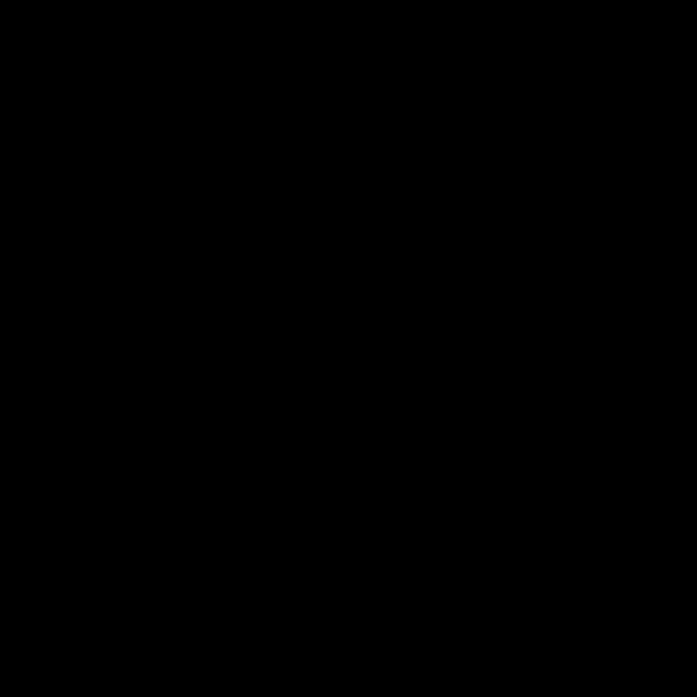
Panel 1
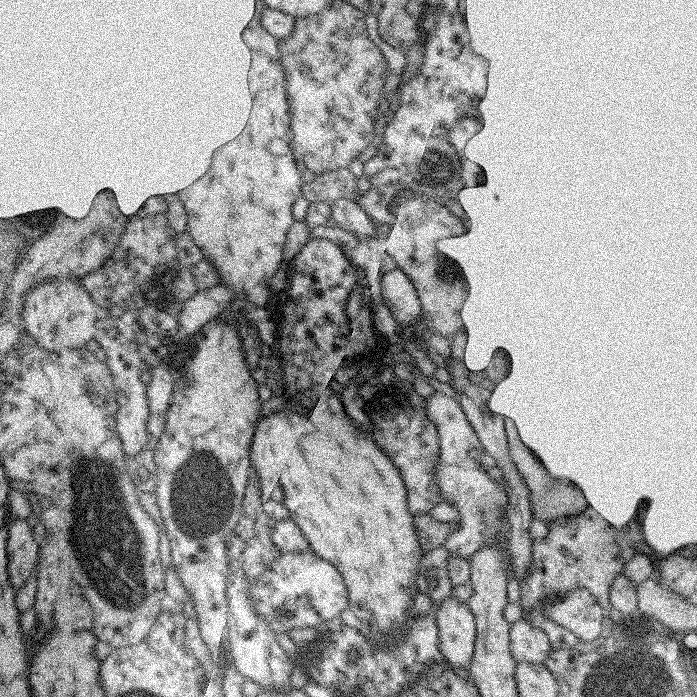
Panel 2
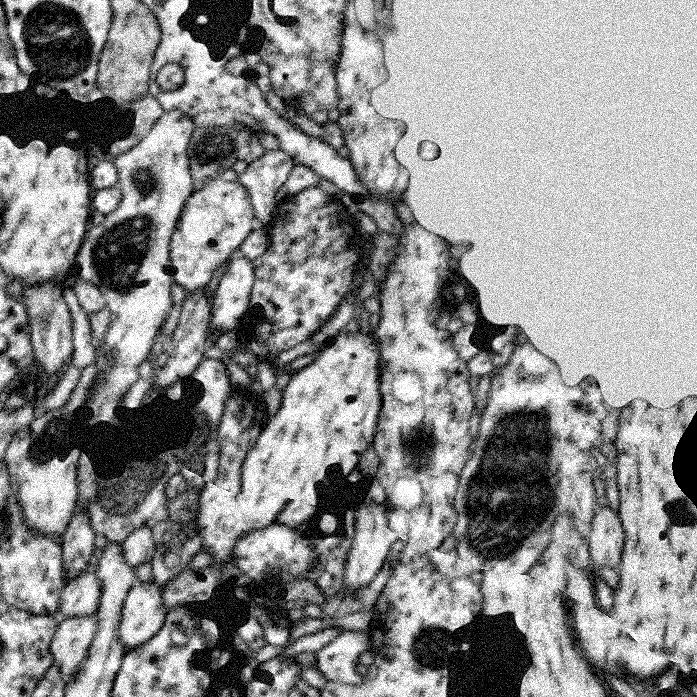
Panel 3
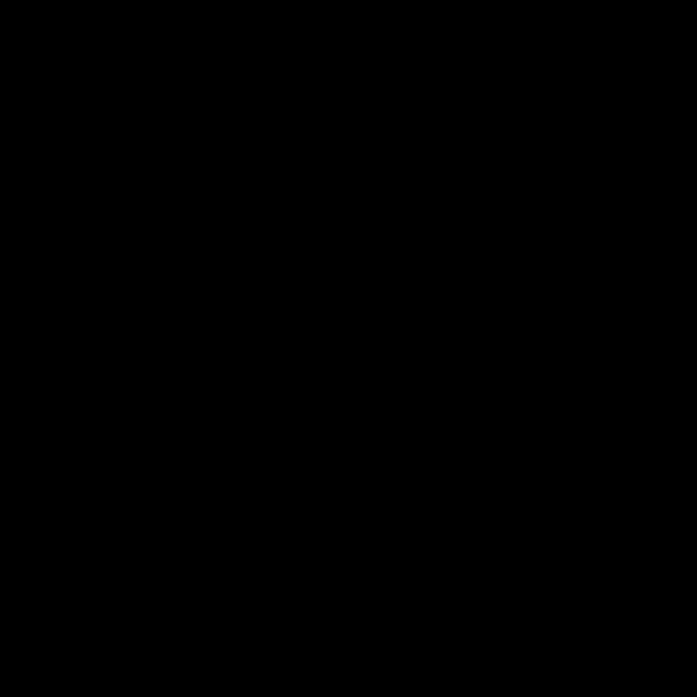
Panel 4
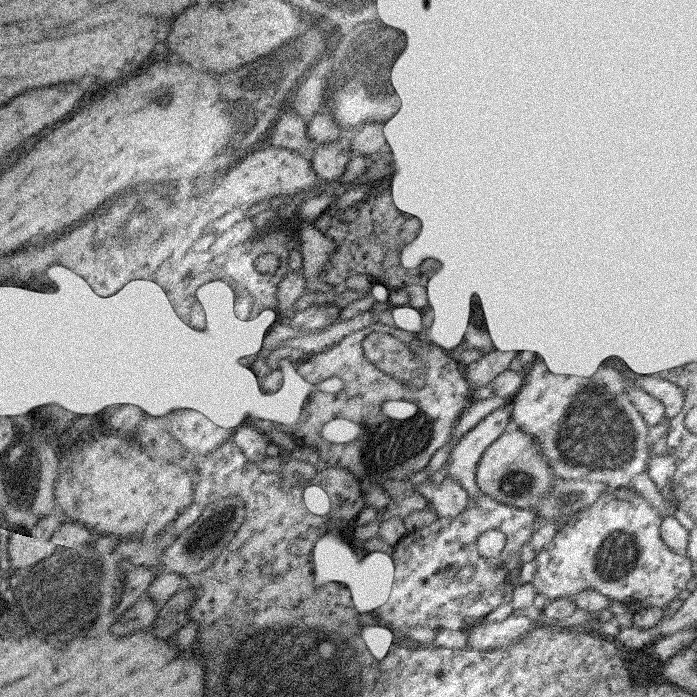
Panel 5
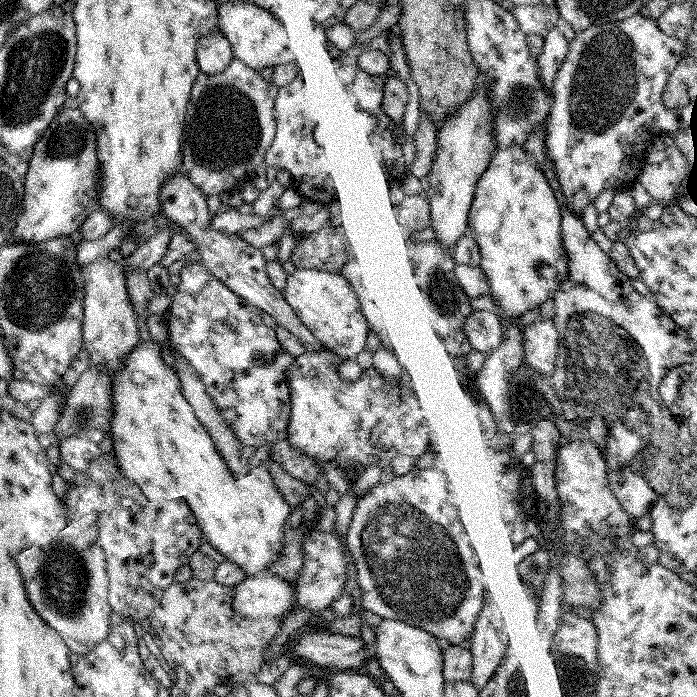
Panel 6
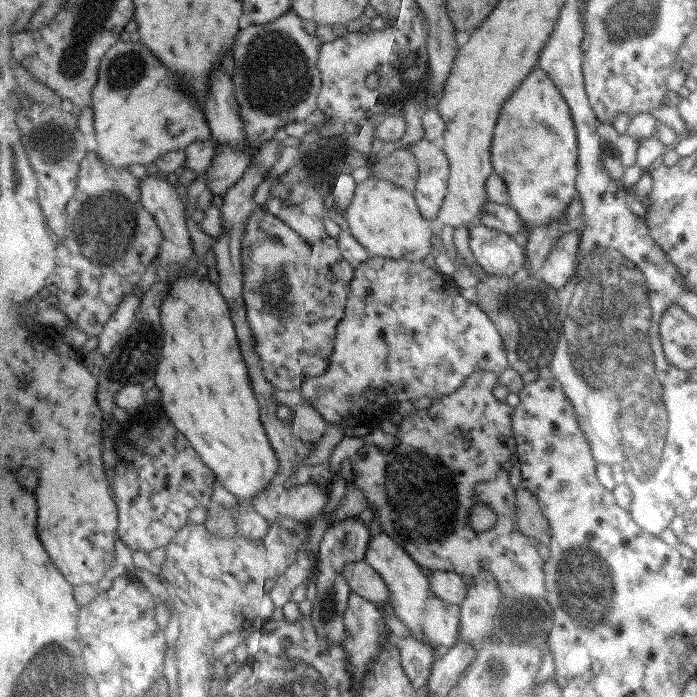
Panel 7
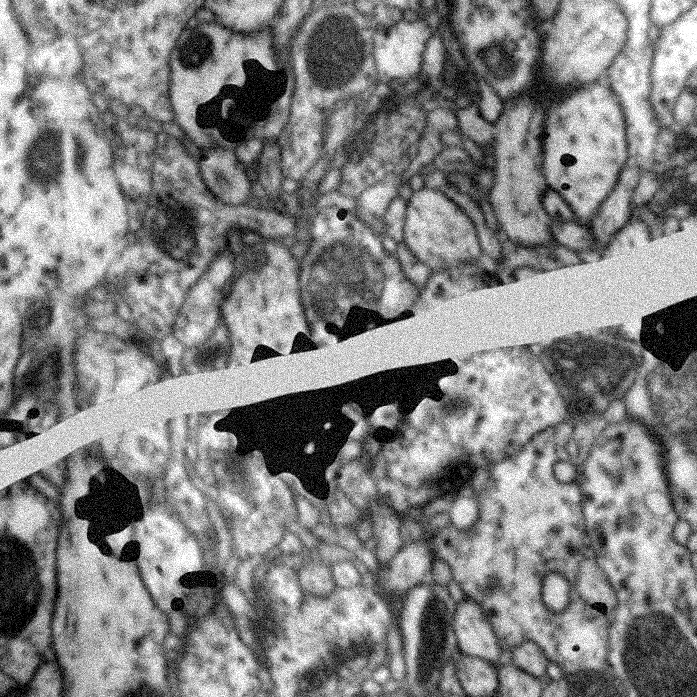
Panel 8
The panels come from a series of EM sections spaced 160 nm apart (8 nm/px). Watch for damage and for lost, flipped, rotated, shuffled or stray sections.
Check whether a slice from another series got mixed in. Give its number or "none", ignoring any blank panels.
5

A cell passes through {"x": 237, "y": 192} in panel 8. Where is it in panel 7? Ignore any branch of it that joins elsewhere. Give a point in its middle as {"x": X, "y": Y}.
{"x": 159, "y": 196}

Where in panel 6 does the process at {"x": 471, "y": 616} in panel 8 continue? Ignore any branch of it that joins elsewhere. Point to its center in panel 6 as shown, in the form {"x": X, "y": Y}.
{"x": 412, "y": 659}

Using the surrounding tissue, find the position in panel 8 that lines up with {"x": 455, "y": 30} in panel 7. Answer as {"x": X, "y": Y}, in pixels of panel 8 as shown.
{"x": 504, "y": 49}

